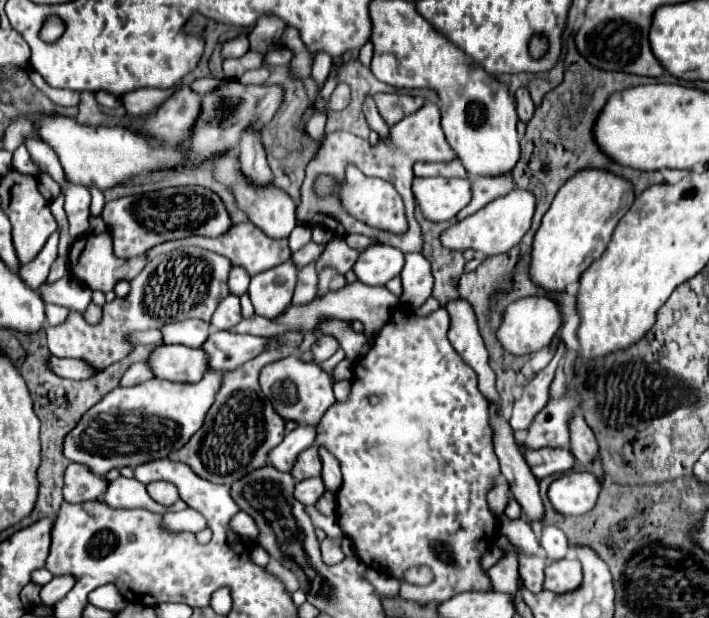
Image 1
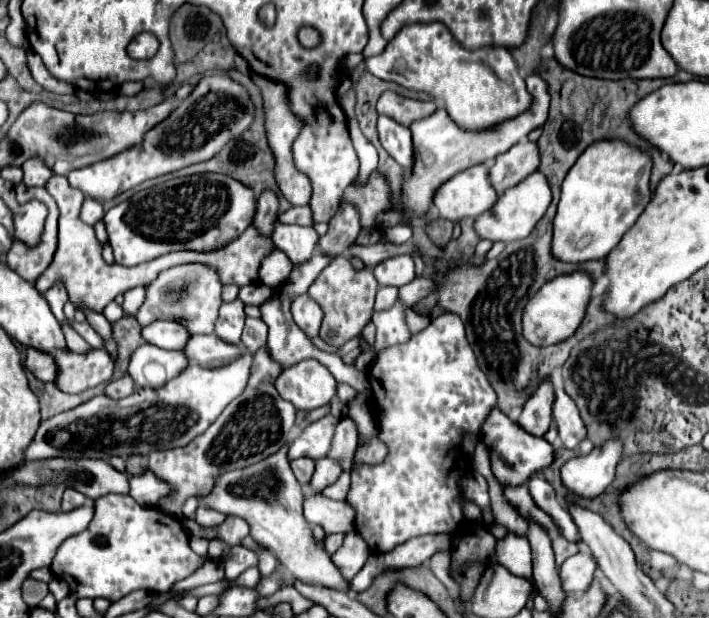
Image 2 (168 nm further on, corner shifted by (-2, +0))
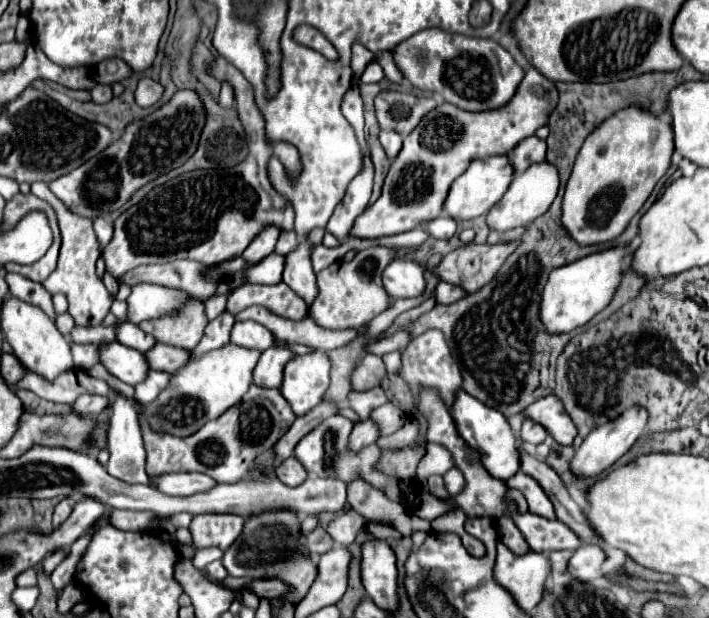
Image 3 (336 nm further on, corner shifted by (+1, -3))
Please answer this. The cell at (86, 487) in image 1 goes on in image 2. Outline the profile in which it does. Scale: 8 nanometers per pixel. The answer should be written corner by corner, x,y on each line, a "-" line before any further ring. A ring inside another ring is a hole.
66,489
64,497
62,497
62,511
72,511
72,509
86,505
86,503
88,503
88,497
84,497
80,491

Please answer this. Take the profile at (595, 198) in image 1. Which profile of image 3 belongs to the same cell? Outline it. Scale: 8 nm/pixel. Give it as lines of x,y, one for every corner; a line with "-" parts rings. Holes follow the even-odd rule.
627,106
609,116
585,140
563,196
563,226
579,244
617,238
641,210
655,184
671,166
673,128
641,106

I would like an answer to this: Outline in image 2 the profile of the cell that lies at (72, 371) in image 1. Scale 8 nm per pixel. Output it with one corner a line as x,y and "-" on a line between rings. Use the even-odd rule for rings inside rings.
28,349
26,351
26,367
40,381
54,381
56,379
56,361
50,353
40,353
38,349

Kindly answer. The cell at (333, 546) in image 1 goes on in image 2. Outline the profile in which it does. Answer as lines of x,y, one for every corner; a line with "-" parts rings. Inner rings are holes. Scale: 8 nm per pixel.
330,533
330,535
326,535
326,539
324,539
324,547
326,547
328,555
334,555
334,553
340,549
342,539
344,539
342,533

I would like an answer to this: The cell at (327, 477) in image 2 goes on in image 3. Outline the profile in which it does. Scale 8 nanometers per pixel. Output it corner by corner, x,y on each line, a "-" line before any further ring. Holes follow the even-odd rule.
363,420
363,422
357,422
351,436
349,436
349,446
353,450
359,450
363,446
369,446
369,444
375,444
379,440
379,426
375,420

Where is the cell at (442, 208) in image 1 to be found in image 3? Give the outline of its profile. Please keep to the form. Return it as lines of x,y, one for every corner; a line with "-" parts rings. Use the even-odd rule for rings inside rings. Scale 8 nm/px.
489,156
485,160
475,160
451,186
449,196
445,200
443,212
449,214
455,220
471,220
481,214
487,214
505,194
505,190
511,184
513,166
509,162
509,156

